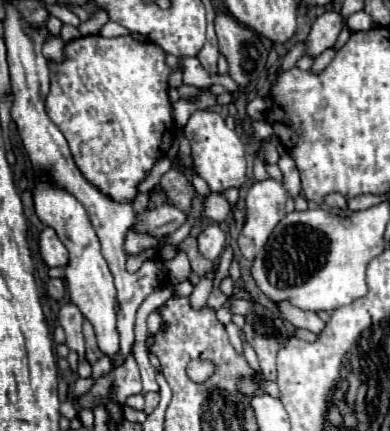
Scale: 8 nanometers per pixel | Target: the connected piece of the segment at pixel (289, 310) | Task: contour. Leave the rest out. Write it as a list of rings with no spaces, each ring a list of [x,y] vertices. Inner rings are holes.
[[[279,301],[275,303],[283,315],[283,319],[287,319],[289,323],[293,323],[295,327],[303,327],[303,329],[309,329],[313,333],[319,333],[325,325],[325,321],[321,321],[317,317],[317,313],[313,311],[305,311],[305,309],[299,309],[295,305],[291,305],[289,301]]]

